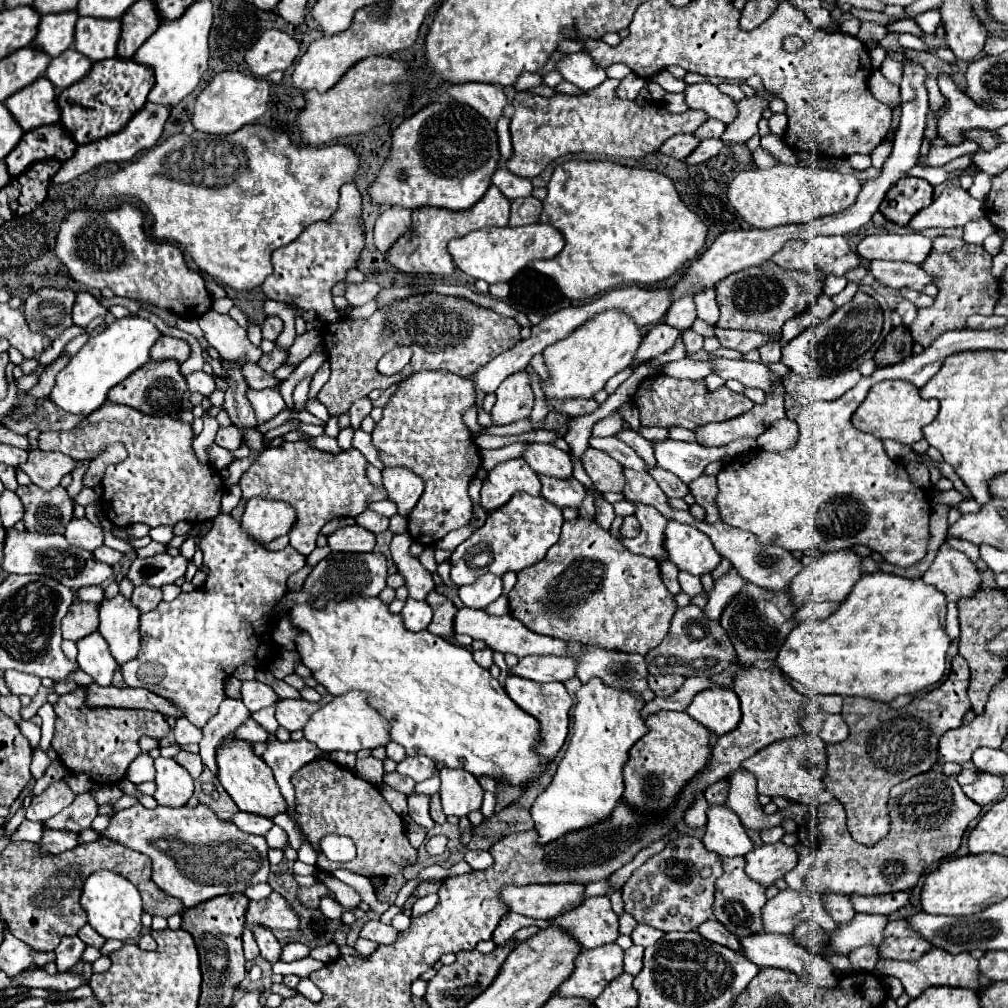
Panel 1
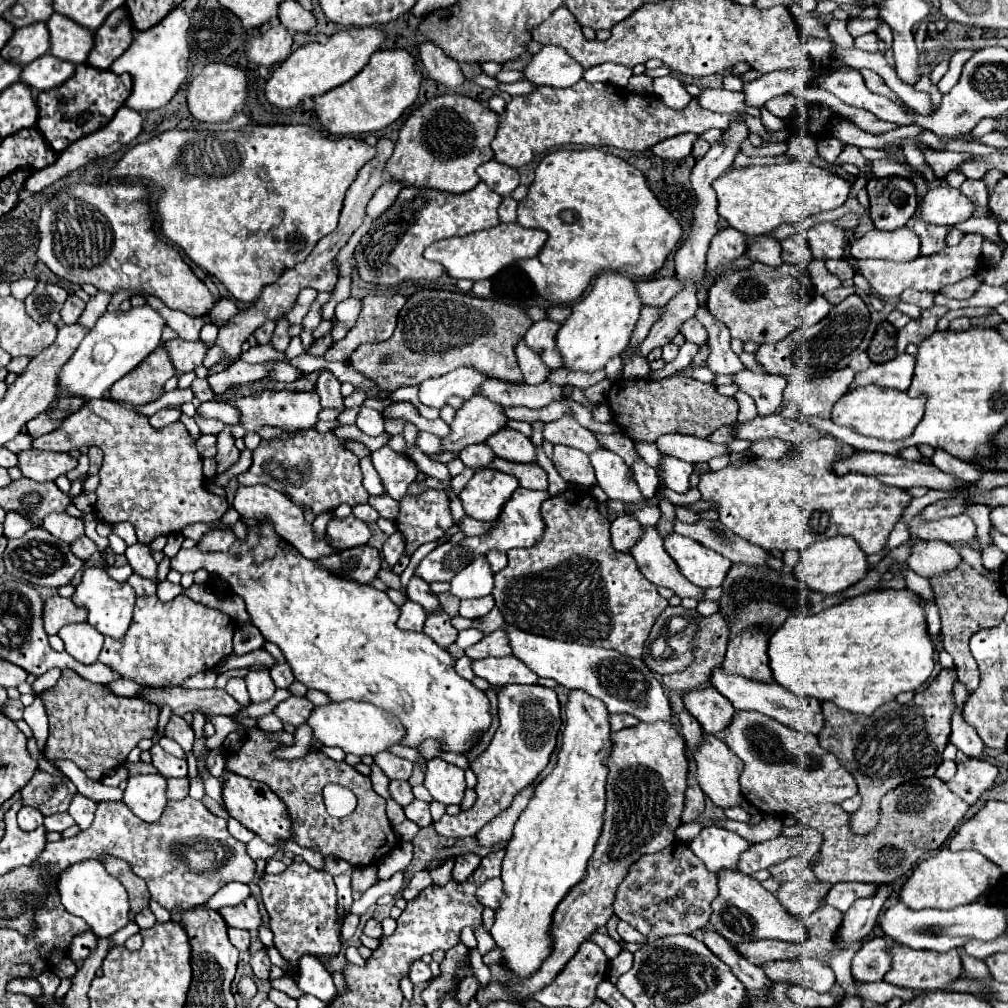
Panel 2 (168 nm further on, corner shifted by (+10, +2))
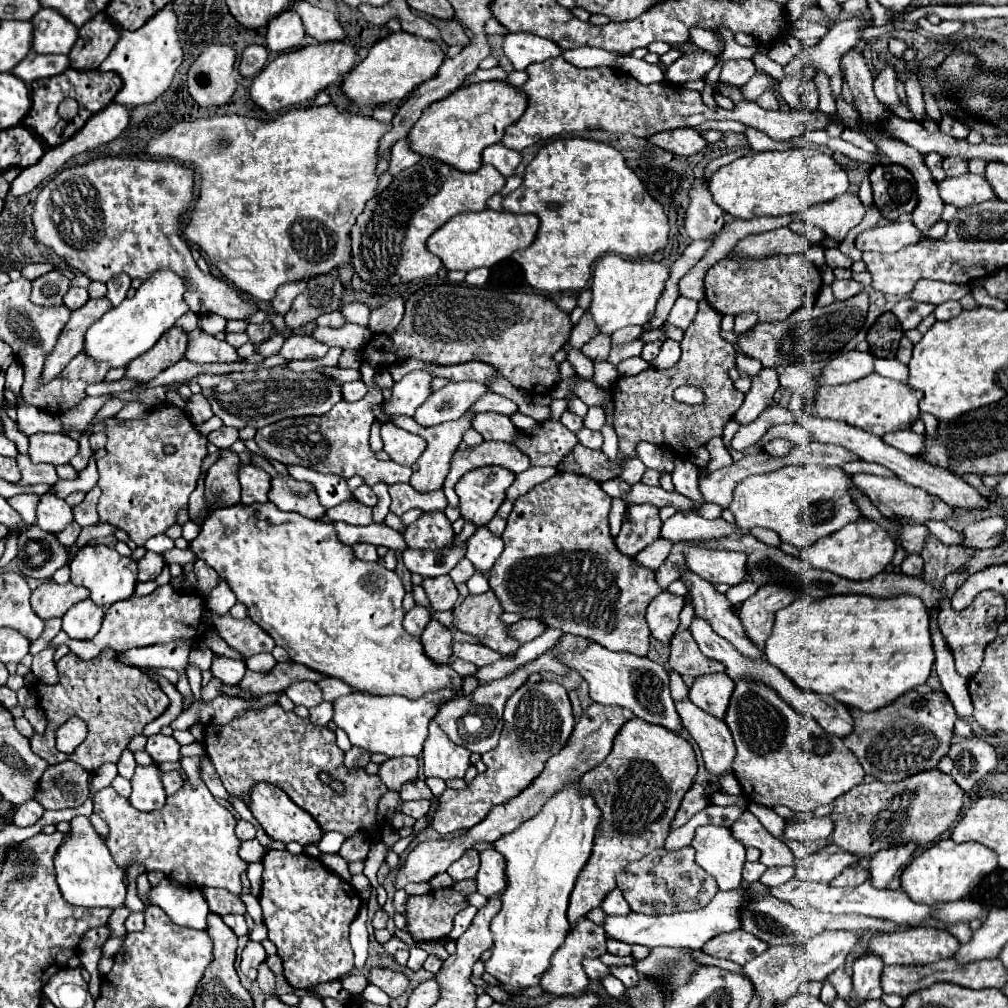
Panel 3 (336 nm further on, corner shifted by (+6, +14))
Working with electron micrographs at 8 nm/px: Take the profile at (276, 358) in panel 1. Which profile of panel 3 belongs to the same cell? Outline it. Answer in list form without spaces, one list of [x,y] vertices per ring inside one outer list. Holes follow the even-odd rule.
[[[319,275],[307,281],[307,289],[297,295],[291,305],[291,311],[285,315],[285,325],[289,329],[307,325],[315,321],[323,313],[331,313],[341,309],[343,285],[337,275]]]

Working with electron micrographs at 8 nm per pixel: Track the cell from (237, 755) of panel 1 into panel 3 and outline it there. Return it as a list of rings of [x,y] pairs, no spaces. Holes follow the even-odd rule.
[[[265,783],[255,785],[251,793],[249,809],[253,811],[255,819],[265,829],[265,833],[275,841],[281,841],[281,843],[297,841],[299,845],[317,845],[323,837],[319,823],[309,813],[305,813],[301,807],[293,805],[293,801],[289,801],[289,797],[285,797],[285,793],[281,793],[281,789],[277,789],[275,785],[265,785]]]

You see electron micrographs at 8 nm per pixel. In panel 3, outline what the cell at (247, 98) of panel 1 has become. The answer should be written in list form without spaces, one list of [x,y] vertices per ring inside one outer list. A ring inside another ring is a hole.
[[[229,45],[207,47],[189,67],[187,89],[201,107],[225,105],[235,93],[235,51]]]

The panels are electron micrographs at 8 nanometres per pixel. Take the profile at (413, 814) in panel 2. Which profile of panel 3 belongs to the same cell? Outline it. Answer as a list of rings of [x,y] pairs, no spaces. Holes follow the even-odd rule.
[[[405,801],[401,803],[401,813],[413,817],[413,819],[421,819],[423,815],[427,815],[429,811],[429,801]]]

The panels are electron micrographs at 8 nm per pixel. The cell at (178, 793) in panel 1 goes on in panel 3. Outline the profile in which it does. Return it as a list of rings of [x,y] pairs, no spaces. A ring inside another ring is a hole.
[[[155,765],[137,767],[133,779],[133,793],[129,797],[131,805],[139,811],[157,811],[165,803],[165,791],[161,789],[159,771]]]

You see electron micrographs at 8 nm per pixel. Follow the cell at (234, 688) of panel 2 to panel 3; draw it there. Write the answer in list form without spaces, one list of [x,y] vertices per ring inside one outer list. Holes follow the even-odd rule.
[[[215,657],[211,663],[211,673],[227,685],[237,685],[245,675],[245,663],[241,659]]]

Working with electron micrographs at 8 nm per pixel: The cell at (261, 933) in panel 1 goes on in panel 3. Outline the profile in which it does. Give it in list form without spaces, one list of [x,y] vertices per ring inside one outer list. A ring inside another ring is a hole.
[[[261,963],[261,967],[259,967],[257,983],[259,983],[259,987],[261,987],[263,993],[269,993],[269,995],[275,993],[275,975],[271,973],[271,969],[265,963]]]

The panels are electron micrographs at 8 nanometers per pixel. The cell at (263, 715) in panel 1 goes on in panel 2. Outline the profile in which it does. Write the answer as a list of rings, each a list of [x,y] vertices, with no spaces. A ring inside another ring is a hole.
[[[267,669],[249,671],[249,675],[245,677],[245,683],[247,683],[247,689],[249,689],[249,695],[251,695],[253,703],[269,701],[275,693],[275,685],[273,685]]]

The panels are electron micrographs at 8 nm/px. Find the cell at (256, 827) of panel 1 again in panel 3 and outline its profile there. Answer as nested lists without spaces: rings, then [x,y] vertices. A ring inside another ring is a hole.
[[[237,821],[237,829],[235,829],[235,835],[239,837],[239,841],[249,841],[255,837],[255,827],[247,821]]]

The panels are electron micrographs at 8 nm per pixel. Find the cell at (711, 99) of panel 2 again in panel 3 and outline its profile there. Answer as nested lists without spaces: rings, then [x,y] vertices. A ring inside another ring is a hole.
[[[755,73],[751,77],[751,81],[745,87],[741,87],[741,93],[743,93],[745,99],[755,101],[765,89],[771,87],[771,83],[773,83],[773,77],[771,75],[767,75],[767,73]]]

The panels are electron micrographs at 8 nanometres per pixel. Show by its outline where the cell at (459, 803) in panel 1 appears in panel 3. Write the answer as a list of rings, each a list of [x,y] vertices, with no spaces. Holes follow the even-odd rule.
[[[435,721],[429,723],[429,737],[423,747],[425,777],[441,777],[445,781],[453,777],[465,777],[469,755],[471,751],[455,745]]]

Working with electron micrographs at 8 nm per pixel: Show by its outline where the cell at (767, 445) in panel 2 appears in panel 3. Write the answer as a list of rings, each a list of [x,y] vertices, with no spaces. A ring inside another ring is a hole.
[[[773,439],[765,445],[765,453],[773,455],[773,457],[785,457],[789,451],[791,451],[793,443],[791,441],[785,441],[785,439]]]

